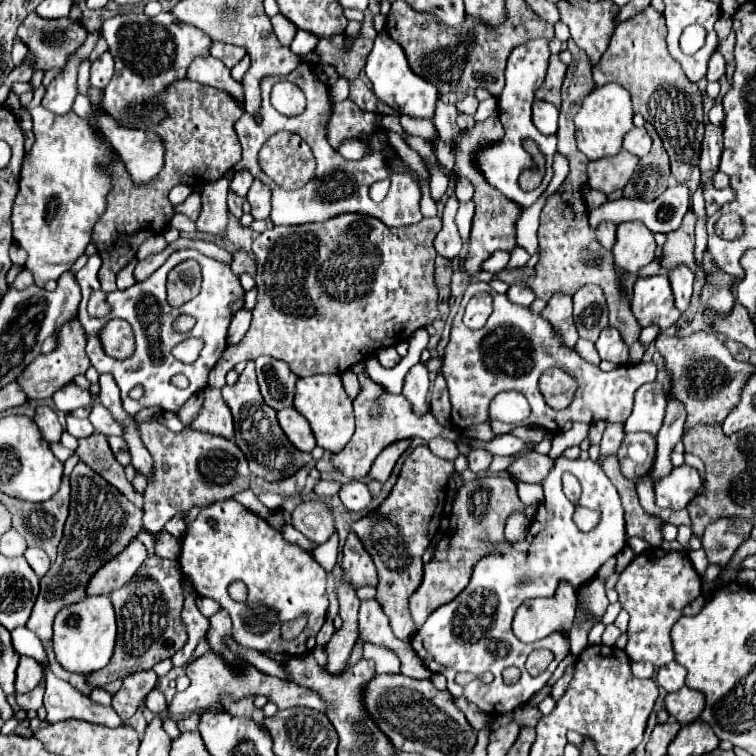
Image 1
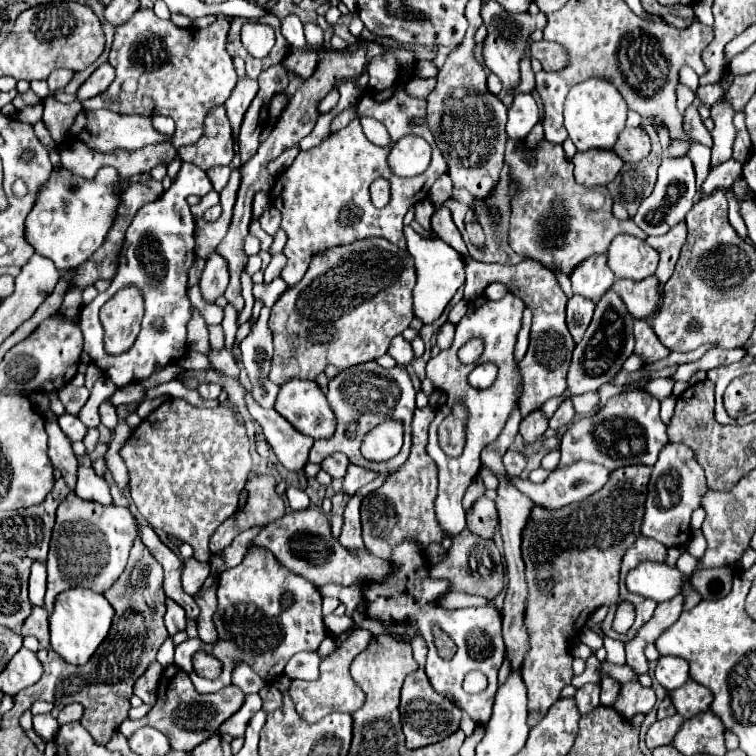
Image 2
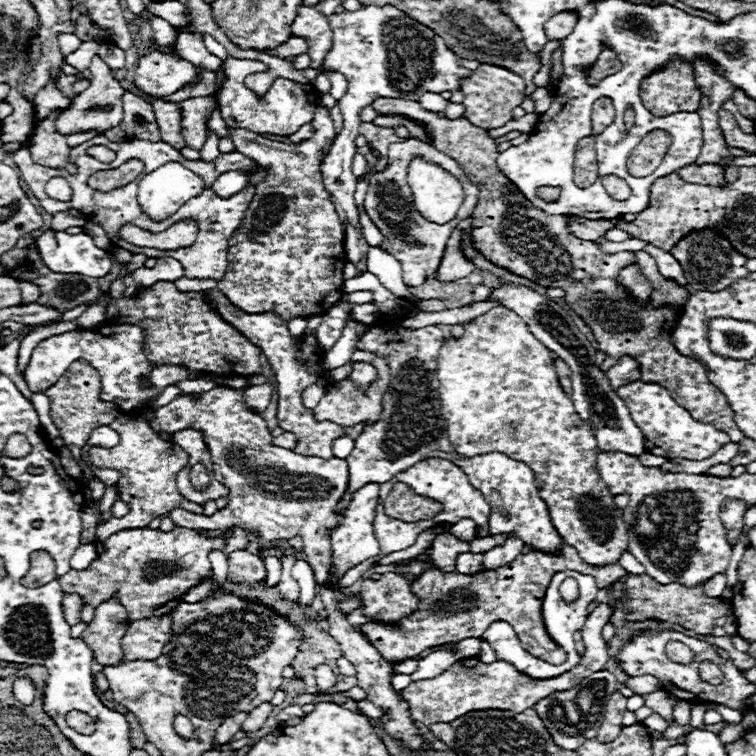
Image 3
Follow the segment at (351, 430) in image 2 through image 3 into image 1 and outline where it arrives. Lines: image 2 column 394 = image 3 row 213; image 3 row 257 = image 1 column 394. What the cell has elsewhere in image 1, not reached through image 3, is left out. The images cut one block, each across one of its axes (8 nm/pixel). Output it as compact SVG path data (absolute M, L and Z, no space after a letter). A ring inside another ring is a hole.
M366 374L358 376L360 380L360 392L354 398L354 414L356 414L356 432L352 436L352 440L346 444L344 450L332 454L332 464L338 472L342 472L348 478L354 480L362 480L374 458L390 444L398 442L398 440L412 440L412 438L422 438L422 440L430 440L432 436L444 436L448 440L456 440L458 438L458 430L454 426L444 426L444 434L442 434L442 426L436 422L436 418L432 414L418 418L412 414L410 404L406 402L404 396L400 394L390 394L384 386L376 384L374 380L370 380Z

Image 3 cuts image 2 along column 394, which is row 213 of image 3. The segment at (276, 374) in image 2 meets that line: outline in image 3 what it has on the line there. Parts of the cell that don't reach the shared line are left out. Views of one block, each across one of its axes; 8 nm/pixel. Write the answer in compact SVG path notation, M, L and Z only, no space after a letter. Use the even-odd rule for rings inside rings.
M218 104L210 114L210 132L216 132L220 138L230 136L236 152L242 152L268 168L268 176L256 188L254 200L250 202L238 232L230 238L228 270L218 282L218 290L244 312L278 312L282 320L288 322L296 316L324 314L342 298L342 268L346 264L342 244L344 224L340 222L320 176L320 164L336 134L328 108L316 108L312 126L316 126L312 140L282 144L244 128L228 128L220 118ZM304 294L306 302L298 302Z

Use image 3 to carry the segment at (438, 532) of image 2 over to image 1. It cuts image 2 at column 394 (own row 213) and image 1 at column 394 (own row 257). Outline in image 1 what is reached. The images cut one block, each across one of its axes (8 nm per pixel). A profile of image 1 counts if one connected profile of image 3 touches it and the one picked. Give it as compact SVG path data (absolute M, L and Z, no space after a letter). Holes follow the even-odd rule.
M426 446L414 448L404 460L400 476L388 498L374 512L360 518L358 522L352 522L350 526L376 564L376 600L390 618L392 632L404 642L408 642L416 632L408 612L408 598L422 582L422 554L438 532L446 504L446 482L452 472L454 466L450 460L434 456Z

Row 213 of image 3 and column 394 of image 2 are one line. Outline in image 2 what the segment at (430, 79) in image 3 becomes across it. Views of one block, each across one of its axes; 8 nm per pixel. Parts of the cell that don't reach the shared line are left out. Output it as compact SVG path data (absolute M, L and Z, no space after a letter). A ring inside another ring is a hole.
M396 336L396 338L390 342L388 354L398 362L398 366L406 366L406 364L410 364L410 362L412 362L412 358L414 358L410 342L408 342L408 340L404 340L402 336Z

